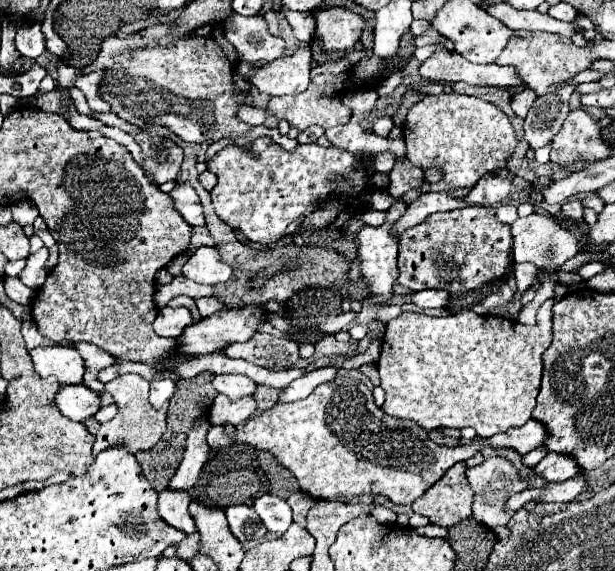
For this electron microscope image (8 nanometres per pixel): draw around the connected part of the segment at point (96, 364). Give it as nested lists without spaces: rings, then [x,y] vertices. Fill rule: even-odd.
[[[74,343],[74,347],[78,349],[78,353],[82,355],[82,359],[86,361],[86,375],[84,375],[84,385],[94,389],[96,393],[102,393],[104,391],[104,383],[100,383],[96,379],[98,371],[110,367],[114,363],[114,357],[110,353],[106,353],[104,349],[100,349],[98,345],[92,345],[92,343]]]

